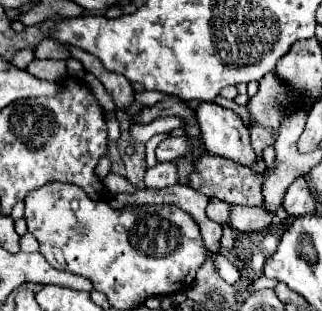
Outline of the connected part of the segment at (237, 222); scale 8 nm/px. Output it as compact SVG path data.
M231 207L229 225L237 231L261 231L273 223L275 215L263 207Z

